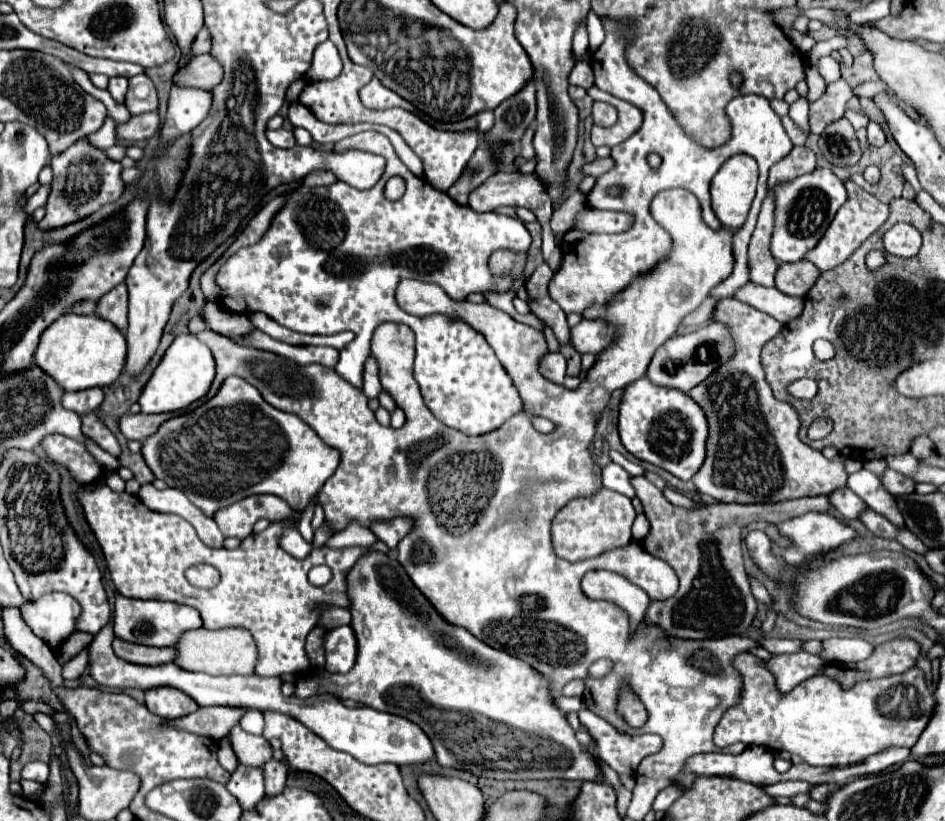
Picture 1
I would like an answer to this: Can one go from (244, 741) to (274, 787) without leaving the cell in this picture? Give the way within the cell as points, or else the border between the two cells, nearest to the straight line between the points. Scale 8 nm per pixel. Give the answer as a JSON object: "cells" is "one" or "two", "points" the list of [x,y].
{"cells":"two","points":[[262,769],[265,766],[265,763],[269,762],[273,758]]}

